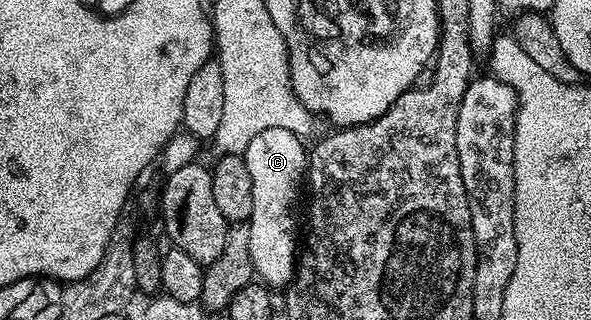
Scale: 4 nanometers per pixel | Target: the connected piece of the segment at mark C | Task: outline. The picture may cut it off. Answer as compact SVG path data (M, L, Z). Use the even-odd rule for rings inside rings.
M264 129L264 133L256 133L256 137L252 137L252 141L248 145L248 149L244 152L244 158L248 165L248 173L252 176L252 213L248 220L248 226L250 229L250 252L252 253L252 265L254 266L255 276L265 286L271 289L285 288L287 284L293 280L296 270L296 254L294 255L294 206L298 203L298 190L303 190L304 176L308 171L308 147L299 136L288 133L288 129Z

